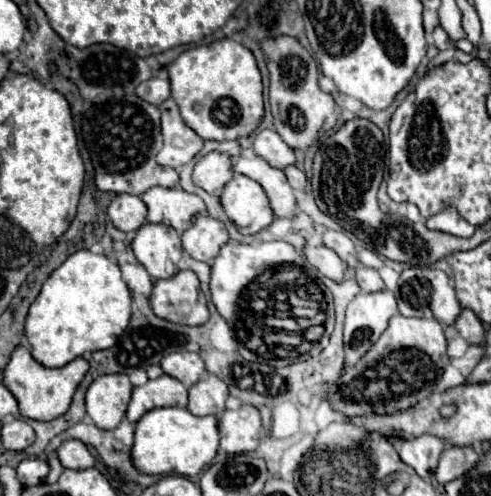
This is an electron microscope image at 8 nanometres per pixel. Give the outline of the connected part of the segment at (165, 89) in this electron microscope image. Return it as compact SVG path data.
M153 77L153 79L147 79L143 81L135 93L139 97L143 97L143 101L151 101L151 105L161 105L163 101L169 99L171 95L171 89L169 89L169 81L167 79L159 79L159 77Z

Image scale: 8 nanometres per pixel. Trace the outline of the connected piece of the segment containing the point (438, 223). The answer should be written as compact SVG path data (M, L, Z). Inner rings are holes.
M445 207L443 211L431 215L427 219L427 227L437 229L437 231L445 231L445 233L451 233L457 237L471 237L471 233L475 231L475 227L471 223L467 223L455 207Z

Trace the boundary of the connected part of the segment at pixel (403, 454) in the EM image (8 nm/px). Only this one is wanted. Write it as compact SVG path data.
M421 435L415 439L403 439L399 457L403 463L413 467L419 473L419 477L431 479L443 449L445 449L445 439L439 439L435 435Z

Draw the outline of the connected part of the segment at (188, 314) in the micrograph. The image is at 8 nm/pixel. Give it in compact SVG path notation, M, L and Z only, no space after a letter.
M181 269L169 279L157 279L149 301L153 313L171 323L203 325L209 319L199 279L189 269Z

